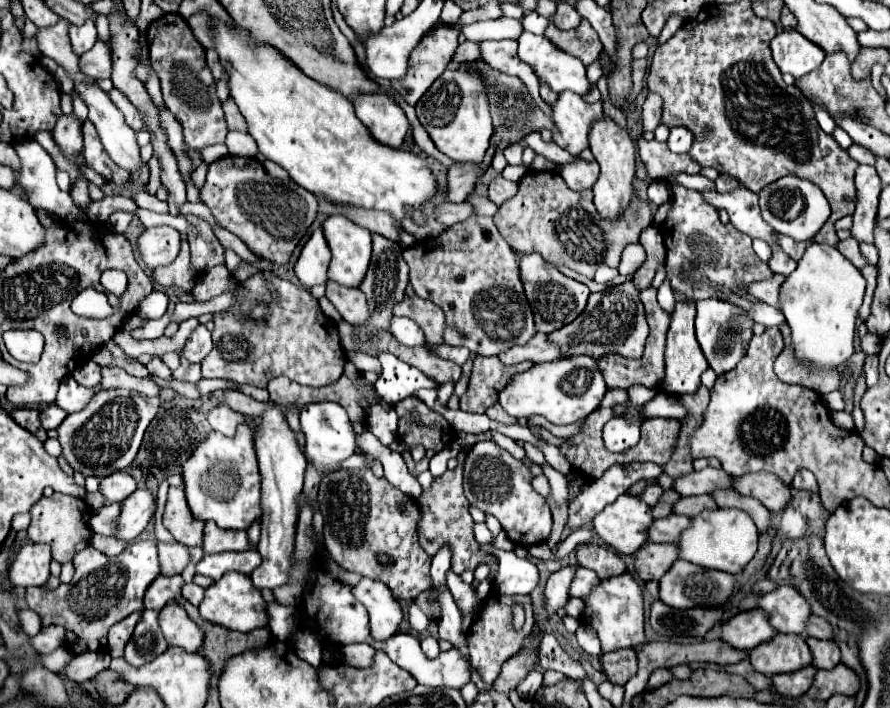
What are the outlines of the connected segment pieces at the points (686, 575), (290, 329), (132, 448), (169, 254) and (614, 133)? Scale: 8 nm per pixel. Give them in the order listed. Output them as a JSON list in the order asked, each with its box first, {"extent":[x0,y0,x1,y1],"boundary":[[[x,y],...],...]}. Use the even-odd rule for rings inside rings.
[{"extent":[659,559,735,609],"boundary":[[[677,559],[671,569],[663,575],[663,579],[659,581],[659,595],[661,601],[669,607],[675,609],[691,609],[691,607],[719,607],[723,603],[727,603],[727,599],[733,593],[733,585],[735,585],[735,577],[723,571],[713,571],[713,569],[703,569],[699,565],[691,565],[689,561]]]},{"extent":[203,273,347,387],"boundary":[[[271,273],[265,277],[277,287],[281,301],[273,301],[269,295],[265,281],[261,275],[249,277],[239,295],[239,303],[225,313],[215,313],[215,329],[213,329],[213,351],[203,359],[203,377],[231,379],[237,383],[247,383],[255,387],[267,387],[267,383],[279,375],[289,377],[299,385],[309,387],[325,387],[335,383],[343,375],[343,367],[347,363],[337,323],[333,323],[319,307],[319,301],[311,295],[309,289],[297,287],[285,279],[279,279]],[[255,299],[267,299],[271,303],[271,317],[267,317],[267,327],[243,325],[237,321],[241,313],[249,321],[249,309]]]},{"extent":[59,389,159,477],"boundary":[[[109,389],[99,391],[93,399],[83,407],[83,411],[67,415],[59,425],[59,443],[63,447],[63,457],[73,467],[73,471],[83,473],[85,477],[109,477],[115,471],[127,469],[141,447],[143,433],[149,427],[151,419],[159,409],[157,397],[145,397],[127,389]]]},{"extent":[139,225,181,269],"boundary":[[[161,225],[145,229],[139,237],[139,251],[149,269],[171,263],[181,249],[181,233],[173,227]]]},{"extent":[589,117,635,221],"boundary":[[[603,117],[601,121],[593,123],[591,133],[589,133],[589,145],[591,151],[601,167],[599,179],[593,185],[593,195],[595,195],[595,207],[603,219],[615,221],[625,207],[629,207],[631,197],[635,193],[633,179],[635,179],[635,143],[629,139],[629,133],[617,127],[609,117]]]}]

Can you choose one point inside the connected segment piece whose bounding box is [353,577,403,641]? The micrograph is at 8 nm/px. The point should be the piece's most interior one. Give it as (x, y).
(385, 614)

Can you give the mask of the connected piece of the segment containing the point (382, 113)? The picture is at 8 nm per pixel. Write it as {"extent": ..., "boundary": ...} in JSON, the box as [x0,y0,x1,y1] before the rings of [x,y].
{"extent":[355,95,409,147],"boundary":[[[359,95],[355,101],[355,113],[361,123],[369,129],[373,139],[387,147],[401,147],[405,133],[409,129],[409,121],[403,109],[393,103],[387,95]]]}

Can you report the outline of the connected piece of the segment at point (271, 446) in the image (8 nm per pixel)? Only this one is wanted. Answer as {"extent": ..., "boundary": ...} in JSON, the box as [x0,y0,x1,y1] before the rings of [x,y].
{"extent":[251,407,307,589],"boundary":[[[269,407],[259,415],[261,423],[253,433],[255,453],[261,471],[261,541],[257,551],[261,553],[263,563],[251,573],[253,585],[257,589],[275,589],[287,585],[291,579],[291,557],[295,551],[295,525],[297,525],[297,497],[303,489],[303,473],[307,467],[307,459],[299,449],[297,437],[291,431],[285,415],[277,407]]]}

